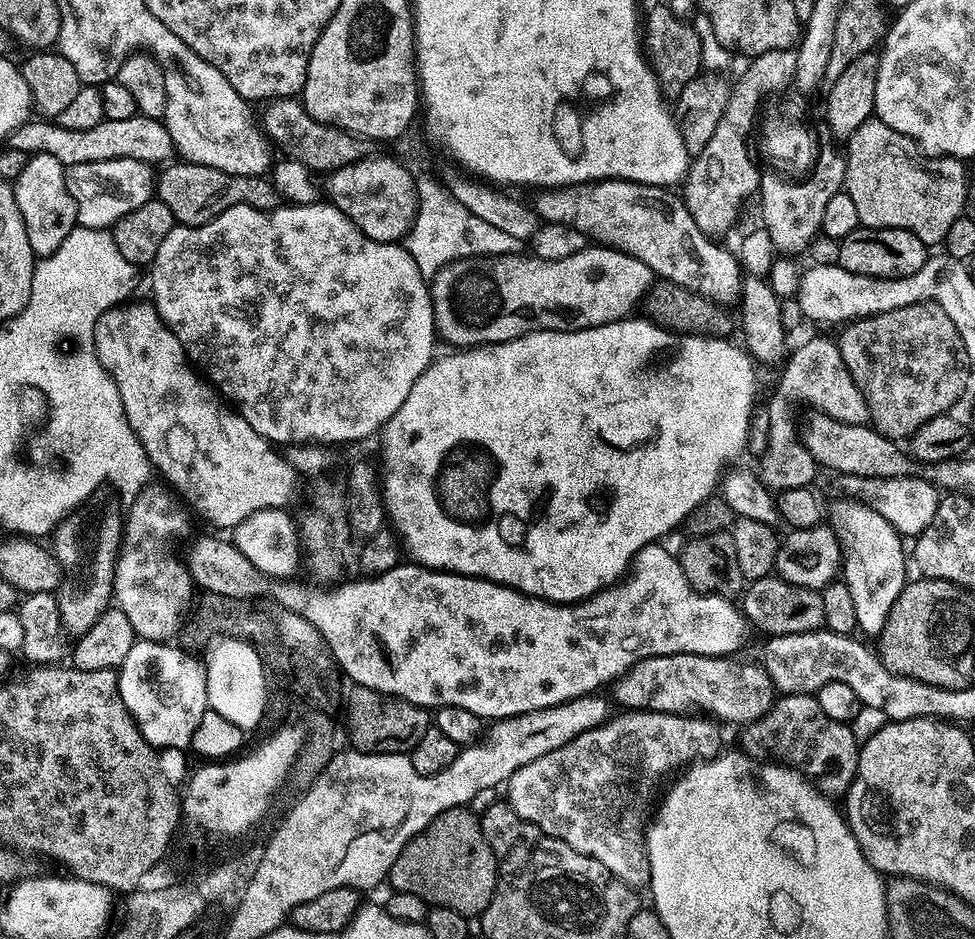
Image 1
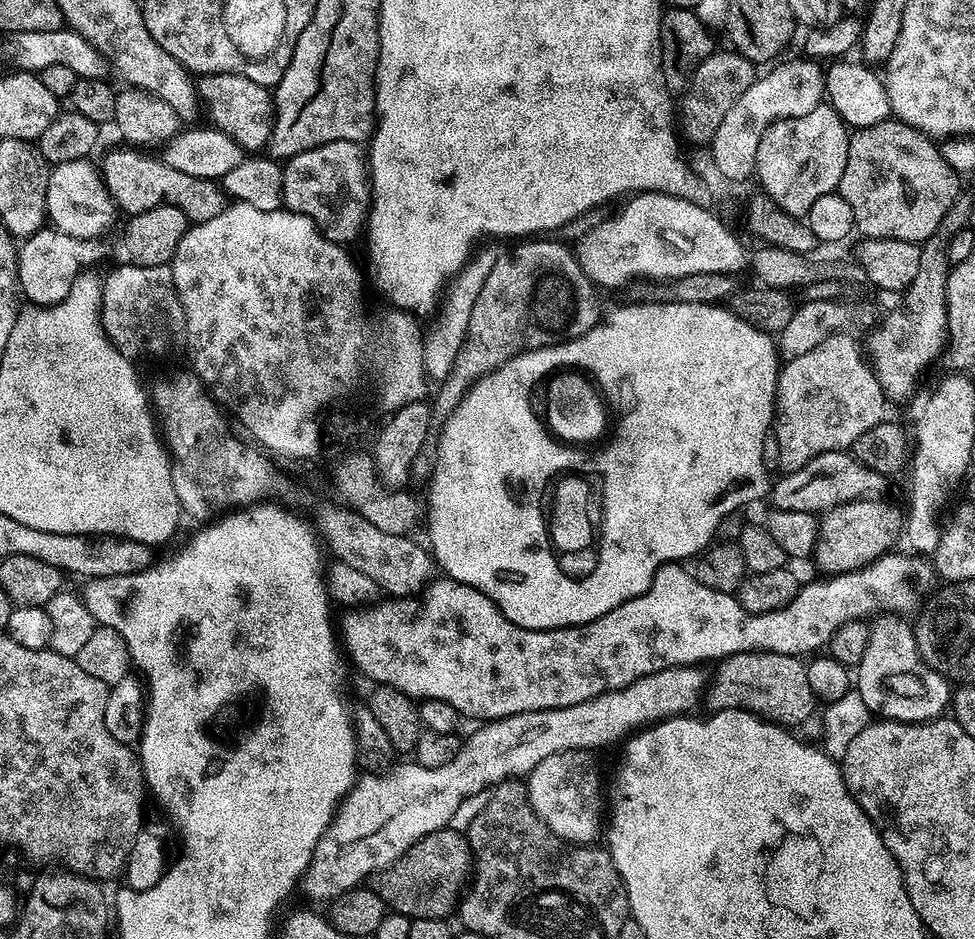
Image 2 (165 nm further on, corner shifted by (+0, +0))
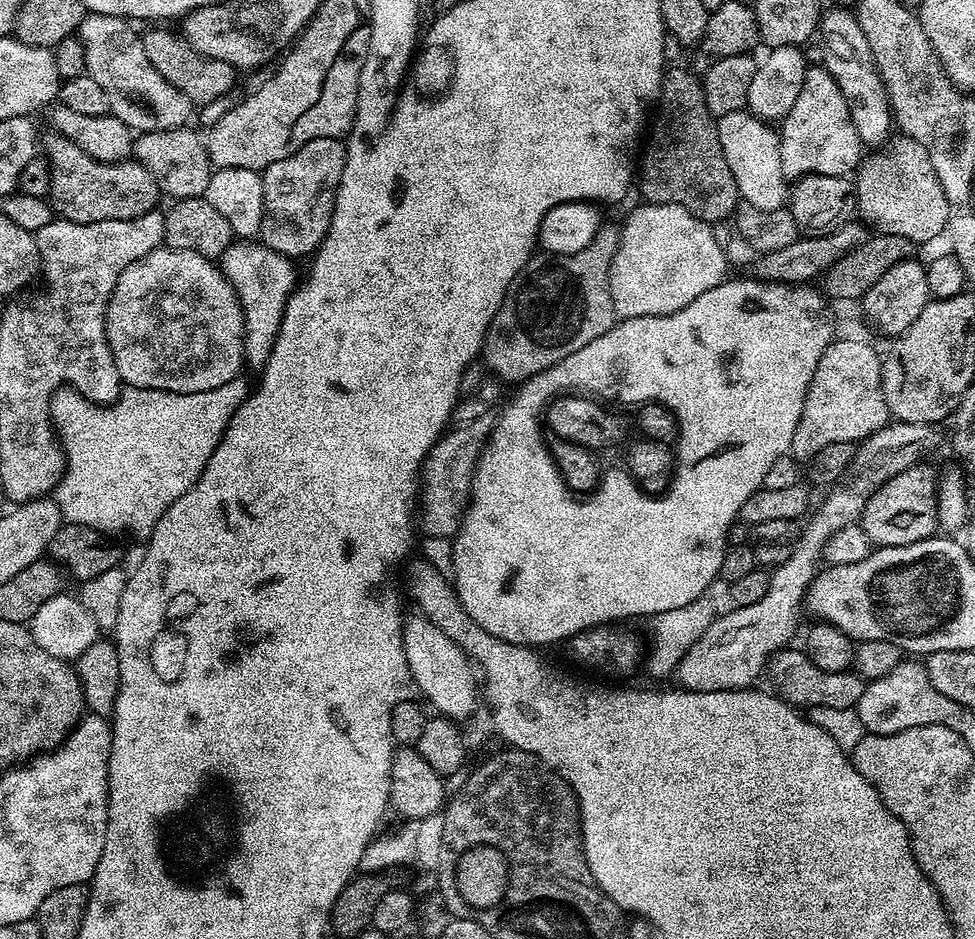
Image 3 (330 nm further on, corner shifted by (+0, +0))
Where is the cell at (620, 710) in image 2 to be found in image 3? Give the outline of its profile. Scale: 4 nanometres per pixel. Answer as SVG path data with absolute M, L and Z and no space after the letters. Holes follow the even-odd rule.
M899 422L887 423L884 428L869 436L866 442L861 443L855 449L855 463L860 464L860 473L853 480L845 479L842 486L848 496L855 492L861 492L862 495L850 498L830 496L816 513L811 513L812 521L803 525L794 554L786 562L775 565L766 594L762 594L762 598L750 606L733 607L732 612L725 616L724 613L717 615L710 626L706 626L704 633L689 646L674 673L674 680L680 683L677 685L686 692L752 688L755 680L767 669L772 655L793 643L792 635L796 632L800 612L802 616L804 596L822 564L824 543L838 529L857 523L868 497L902 469L917 463L925 455L929 444L930 432L925 425ZM918 436L922 440L918 440ZM918 442L921 446L918 446Z

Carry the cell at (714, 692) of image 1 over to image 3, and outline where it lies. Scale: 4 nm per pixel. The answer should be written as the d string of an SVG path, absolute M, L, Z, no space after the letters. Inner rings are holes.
M796 646L781 648L772 655L768 661L766 676L772 679L775 695L786 704L795 706L800 710L814 708L855 708L864 693L865 678L855 670L846 672L827 672L818 670L814 662L810 662L807 652Z

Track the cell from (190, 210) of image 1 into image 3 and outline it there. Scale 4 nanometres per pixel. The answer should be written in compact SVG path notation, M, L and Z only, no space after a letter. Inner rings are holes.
M54 131L47 135L42 140L42 152L52 167L50 203L63 219L79 224L129 220L157 207L156 199L161 199L162 193L156 179L135 159L129 158L120 164L98 162L86 150L78 150L65 136Z

